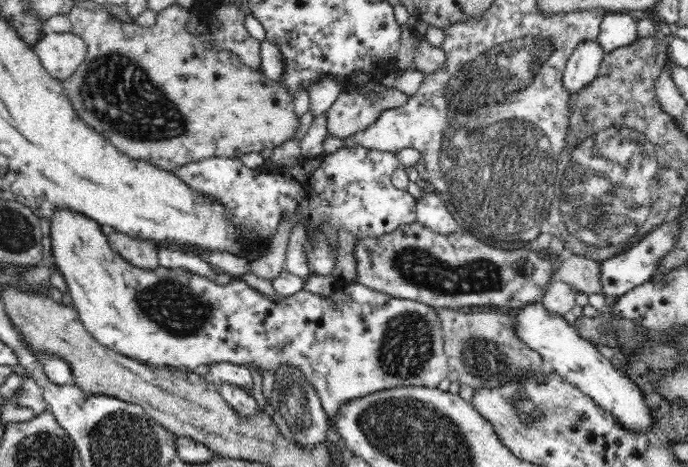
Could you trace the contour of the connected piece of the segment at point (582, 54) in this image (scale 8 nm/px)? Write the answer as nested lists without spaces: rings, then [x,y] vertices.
[[[598,39],[582,41],[565,63],[562,80],[568,93],[578,92],[592,83],[598,74],[605,52]]]

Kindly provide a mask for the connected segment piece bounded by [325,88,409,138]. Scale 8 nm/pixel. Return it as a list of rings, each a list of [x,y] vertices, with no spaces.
[[[387,88],[378,94],[364,94],[359,89],[344,91],[325,112],[327,134],[336,138],[351,137],[378,120],[382,111],[400,107],[408,99],[408,95],[396,89]]]

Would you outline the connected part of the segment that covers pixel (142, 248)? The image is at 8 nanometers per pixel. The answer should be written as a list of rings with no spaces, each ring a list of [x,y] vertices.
[[[115,231],[107,236],[109,245],[126,262],[144,270],[154,270],[159,265],[157,246],[150,241],[130,238]]]

